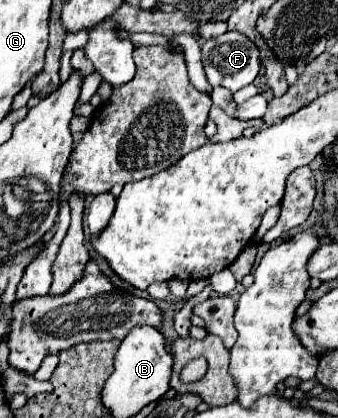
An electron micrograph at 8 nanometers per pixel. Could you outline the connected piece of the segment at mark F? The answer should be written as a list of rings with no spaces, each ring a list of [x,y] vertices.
[[[227,31],[215,39],[207,39],[205,43],[201,43],[201,61],[209,83],[213,87],[227,87],[229,91],[239,91],[241,87],[253,83],[261,67],[259,49],[255,47],[255,43],[235,31]]]

